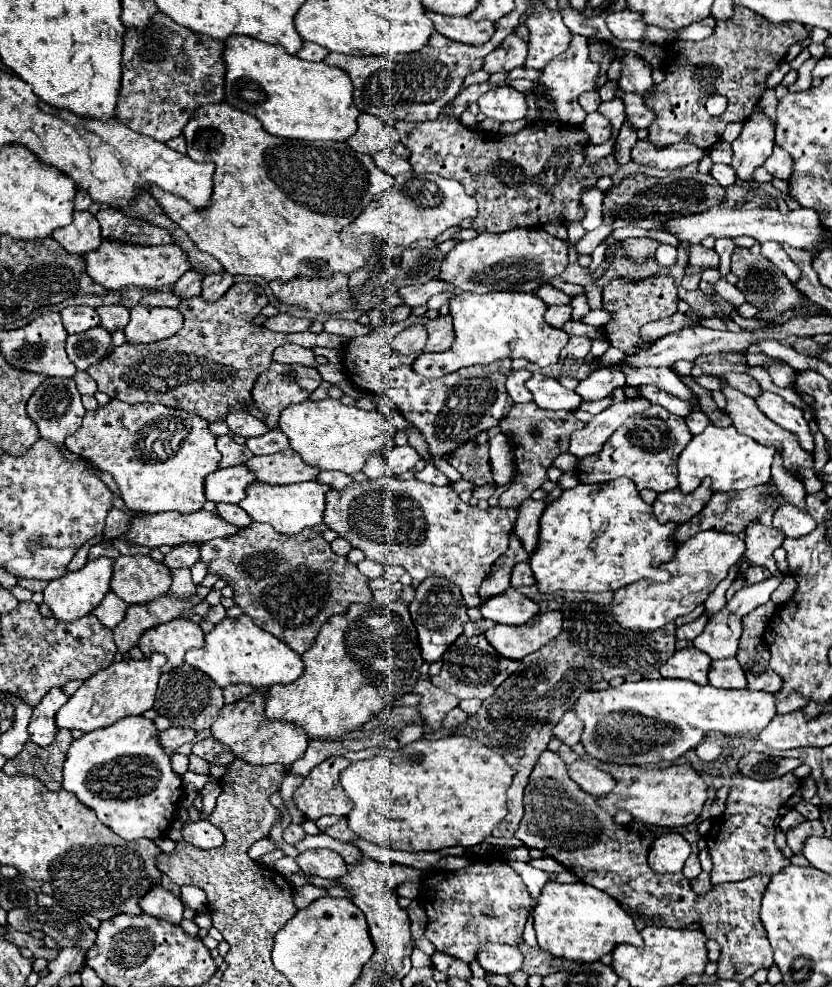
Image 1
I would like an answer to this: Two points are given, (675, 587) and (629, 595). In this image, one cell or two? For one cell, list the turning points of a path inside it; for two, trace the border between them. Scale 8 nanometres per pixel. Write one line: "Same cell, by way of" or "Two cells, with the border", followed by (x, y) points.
Same cell, by way of (653, 604)

